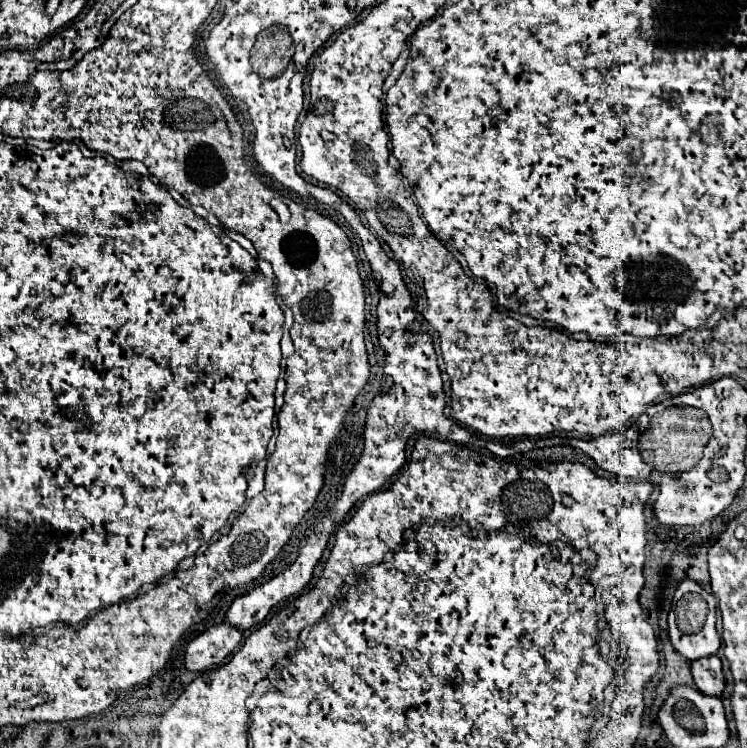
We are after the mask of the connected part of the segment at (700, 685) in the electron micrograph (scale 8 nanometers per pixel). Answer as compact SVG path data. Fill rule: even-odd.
M707 657L701 661L695 661L691 665L691 673L695 679L695 687L713 697L721 697L725 689L725 677L721 671L721 661L719 657Z

